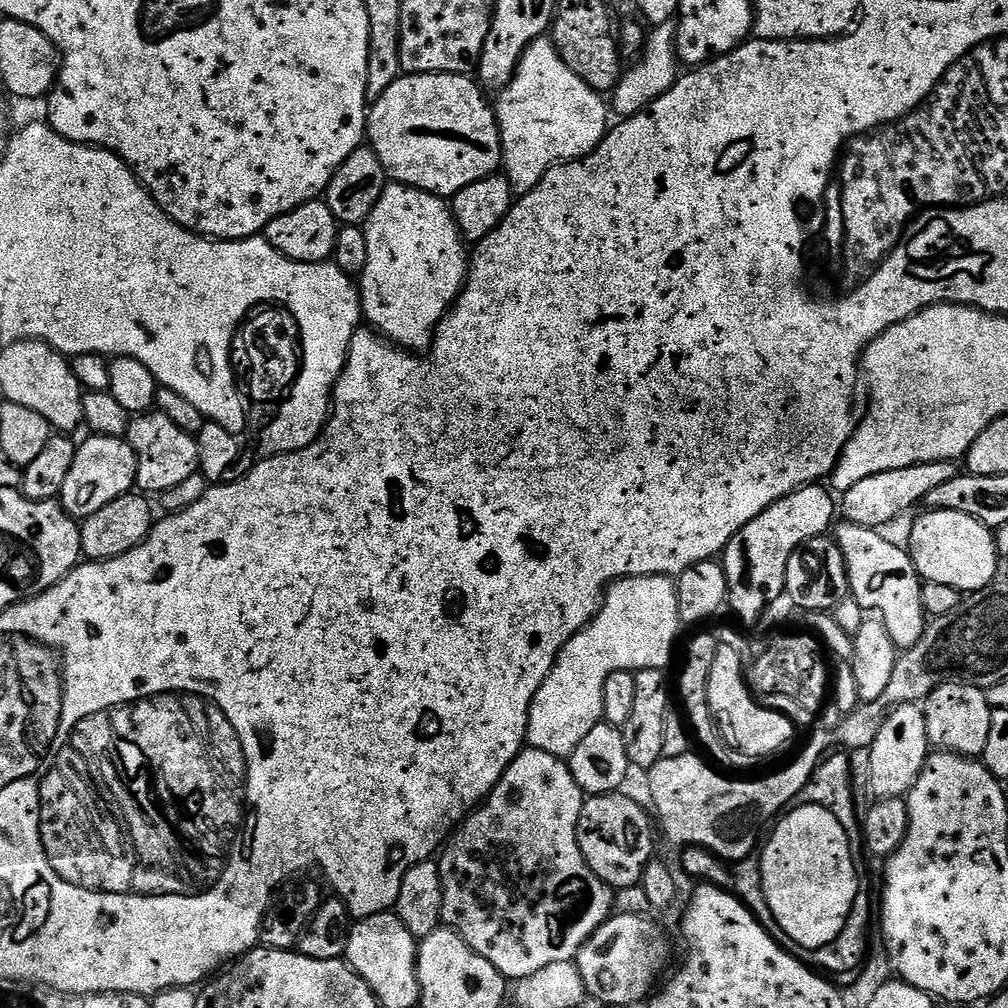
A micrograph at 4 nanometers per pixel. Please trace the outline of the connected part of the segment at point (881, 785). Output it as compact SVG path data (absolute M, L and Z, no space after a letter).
M904 704L901 708L892 709L886 722L882 722L882 730L878 730L878 738L872 740L872 747L867 753L868 764L872 767L868 772L868 780L872 783L873 797L907 797L929 755L923 707L920 704Z

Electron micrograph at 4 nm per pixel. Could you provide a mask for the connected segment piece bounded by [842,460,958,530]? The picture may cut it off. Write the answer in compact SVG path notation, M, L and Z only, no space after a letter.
M935 460L925 464L906 466L902 470L890 470L882 474L874 474L870 478L862 478L862 482L850 486L842 494L842 516L849 524L857 524L863 528L883 529L883 524L899 518L908 512L916 503L927 501L930 490L943 486L958 475L957 465L950 460Z

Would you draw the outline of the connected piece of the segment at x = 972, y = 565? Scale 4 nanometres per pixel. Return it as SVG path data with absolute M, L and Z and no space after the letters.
M938 508L925 513L925 516L918 517L912 524L912 548L910 547L910 555L921 581L950 586L961 594L981 592L983 588L990 587L997 579L996 571L1002 563L1002 557L996 551L996 537L993 529L988 528L978 518L970 518L970 514L962 514L954 510Z

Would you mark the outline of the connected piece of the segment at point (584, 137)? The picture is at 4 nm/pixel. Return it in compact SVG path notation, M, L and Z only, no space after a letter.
M548 38L538 39L527 48L516 67L515 78L499 96L494 111L504 148L503 167L509 184L520 194L533 192L549 168L589 156L610 128L610 108L605 97L586 86L562 62L555 44Z

